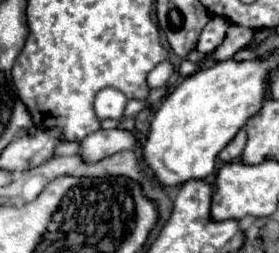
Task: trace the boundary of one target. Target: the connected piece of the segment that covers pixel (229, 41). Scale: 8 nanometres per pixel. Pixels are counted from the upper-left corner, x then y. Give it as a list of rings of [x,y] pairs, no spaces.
[[[231,25],[227,29],[227,35],[223,39],[223,43],[211,53],[211,59],[215,61],[225,61],[225,59],[233,59],[233,55],[237,51],[241,51],[243,47],[249,45],[249,41],[253,39],[253,29],[247,29],[247,27],[241,27],[241,25]]]

